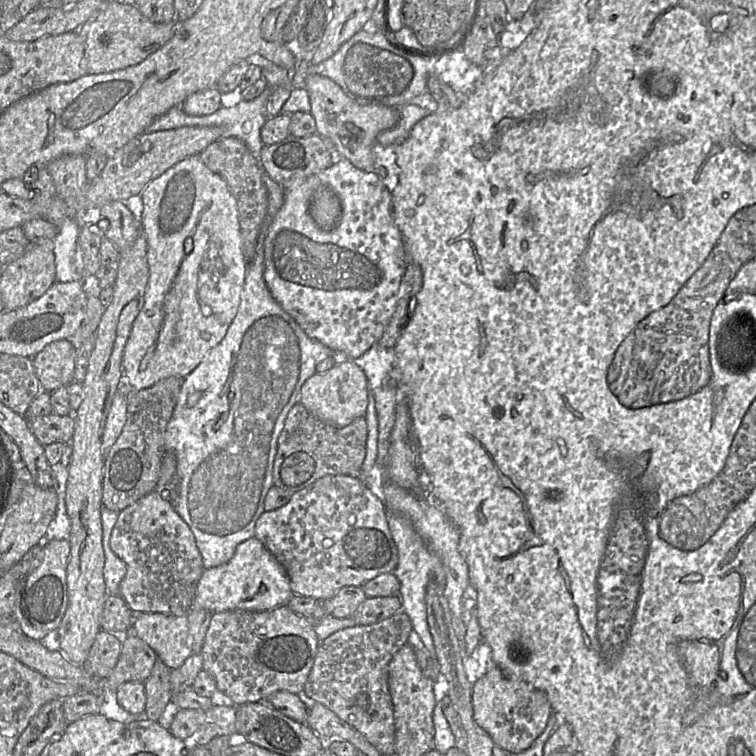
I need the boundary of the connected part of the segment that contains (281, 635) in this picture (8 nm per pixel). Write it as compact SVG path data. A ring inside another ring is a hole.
M286 605L266 611L214 613L200 652L203 658L202 670L215 680L220 697L234 706L266 701L270 695L280 691L302 695L319 644L314 623Z

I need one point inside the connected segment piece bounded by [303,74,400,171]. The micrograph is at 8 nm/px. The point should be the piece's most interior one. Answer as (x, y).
(352, 126)

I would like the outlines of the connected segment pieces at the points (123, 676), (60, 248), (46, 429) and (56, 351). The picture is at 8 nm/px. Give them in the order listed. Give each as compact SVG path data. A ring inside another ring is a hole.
M130 634L122 644L118 662L106 679L103 691L115 691L126 682L144 683L150 676L158 656L149 645Z
M66 219L61 223L59 232L53 241L57 282L78 280L75 253L79 228L80 225L76 220Z
M50 413L28 421L31 431L43 446L55 442L71 443L75 424L73 413L69 415Z
M61 339L47 344L30 357L41 389L50 392L73 382L76 356L76 347L72 341Z

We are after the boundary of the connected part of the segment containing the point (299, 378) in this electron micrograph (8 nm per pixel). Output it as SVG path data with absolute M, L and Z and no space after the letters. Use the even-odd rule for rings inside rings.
M266 173L263 174L263 182L268 193L268 210L257 240L255 257L253 261L247 264L245 283L241 294L241 303L238 313L231 323L224 339L182 380L177 403L165 431L166 451L172 453L176 458L176 477L174 483L166 490L165 495L171 501L175 511L192 531L197 548L201 554L204 569L227 563L233 557L238 544L254 537L256 521L264 512L265 497L269 489L273 486L273 465L277 453L278 438L284 427L287 415L296 403L300 403L301 388L307 379L316 374L316 365L323 359L335 354L324 344L306 335L298 323L285 312L272 297L265 283L264 241L268 226L283 205L285 190Z

